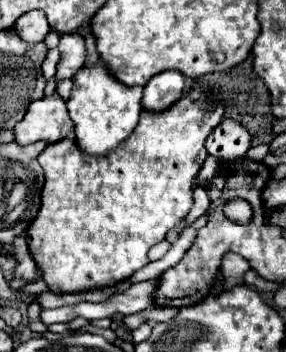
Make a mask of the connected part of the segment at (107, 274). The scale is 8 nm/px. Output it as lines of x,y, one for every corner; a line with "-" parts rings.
204,84
186,92
164,112
154,114
142,110
140,122
130,138
104,158
80,154
70,138
46,146
38,158
46,182
40,196
40,210
26,230
26,242
50,292
74,294
104,288
128,280
148,264
148,250
164,240
168,230
178,228
192,208
192,180
208,156
204,140
220,124
222,114
224,106
210,98
208,84

